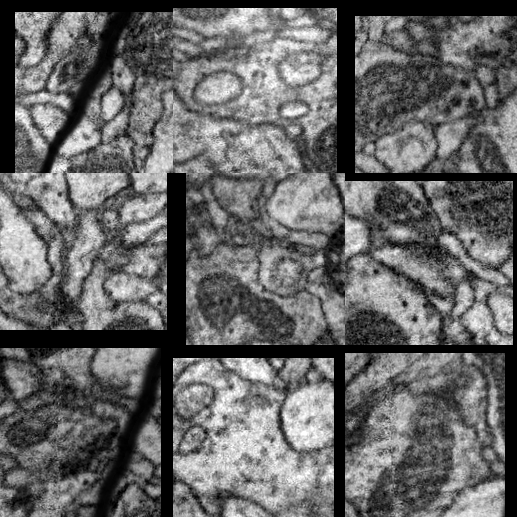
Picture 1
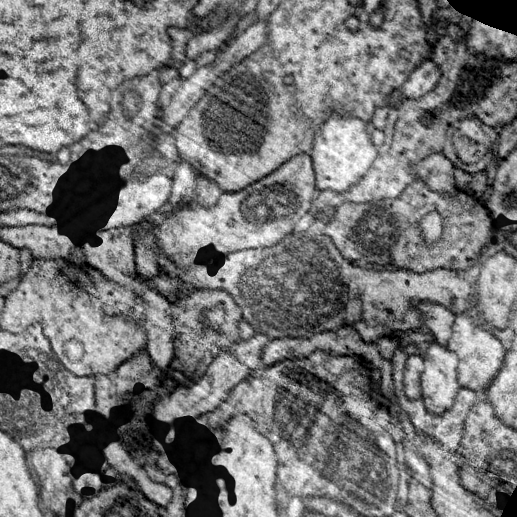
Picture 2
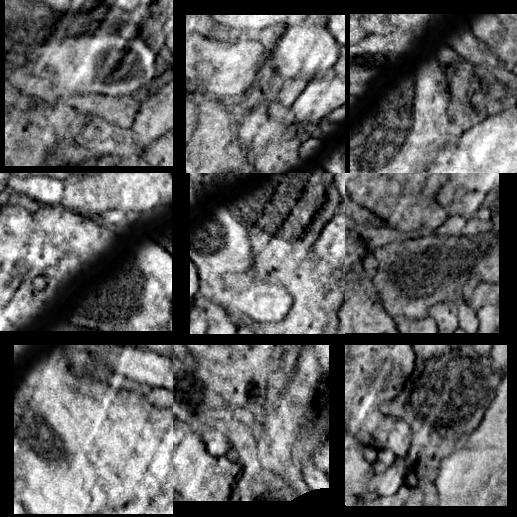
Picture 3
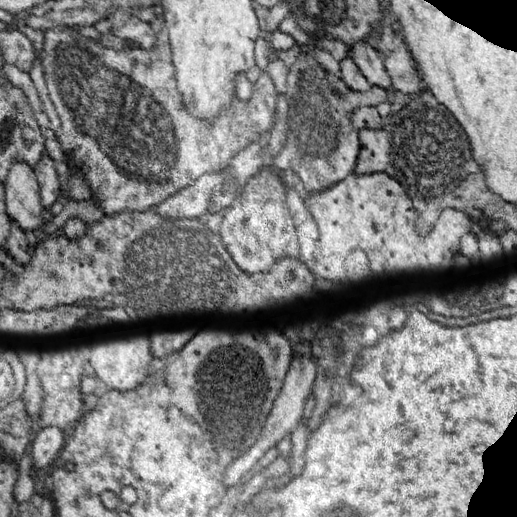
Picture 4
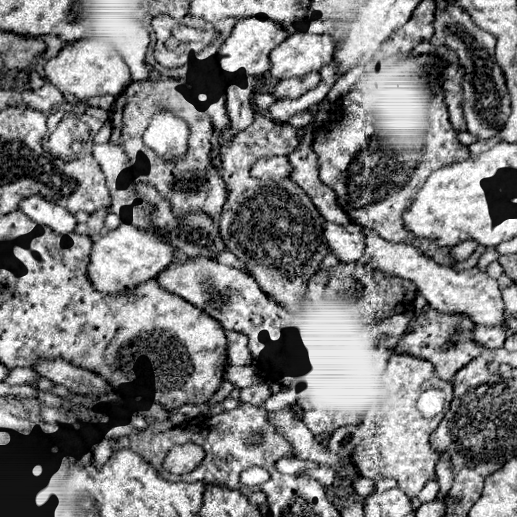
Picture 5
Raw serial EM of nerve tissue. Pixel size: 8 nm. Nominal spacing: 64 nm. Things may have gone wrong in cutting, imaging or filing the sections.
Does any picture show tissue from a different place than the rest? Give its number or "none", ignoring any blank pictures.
none

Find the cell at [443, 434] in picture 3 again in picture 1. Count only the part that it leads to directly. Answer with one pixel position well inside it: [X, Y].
[172, 32]

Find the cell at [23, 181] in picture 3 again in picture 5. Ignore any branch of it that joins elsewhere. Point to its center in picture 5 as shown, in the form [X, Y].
[40, 210]

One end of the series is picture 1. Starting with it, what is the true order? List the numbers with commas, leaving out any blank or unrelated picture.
1, 5, 2, 4, 3

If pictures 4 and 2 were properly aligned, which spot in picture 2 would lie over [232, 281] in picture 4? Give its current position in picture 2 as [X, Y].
[236, 286]

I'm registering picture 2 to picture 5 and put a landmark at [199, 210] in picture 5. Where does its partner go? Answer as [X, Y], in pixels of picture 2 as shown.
[347, 226]

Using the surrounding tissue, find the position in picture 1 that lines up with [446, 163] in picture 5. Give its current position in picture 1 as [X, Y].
[479, 481]

